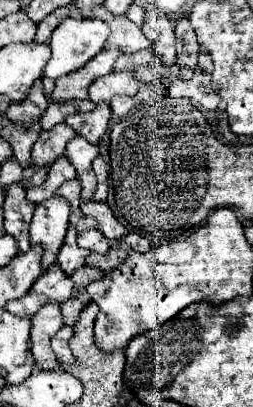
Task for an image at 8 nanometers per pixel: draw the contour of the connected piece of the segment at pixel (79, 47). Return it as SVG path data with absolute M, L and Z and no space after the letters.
M71 16L63 18L61 24L51 34L51 42L49 42L51 58L49 58L49 62L47 62L45 70L43 70L43 76L57 80L59 76L65 76L69 72L79 70L81 66L85 66L93 56L97 56L105 48L107 36L109 36L109 26L107 26L105 20L99 20L99 18L75 20Z

